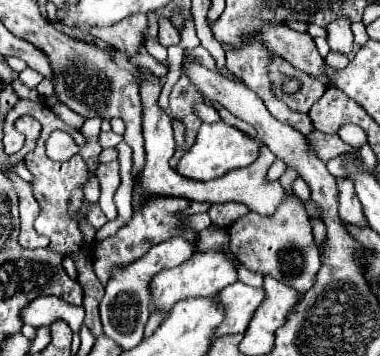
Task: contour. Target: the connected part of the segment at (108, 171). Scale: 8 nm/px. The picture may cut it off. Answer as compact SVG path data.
M115 160L105 164L99 164L95 172L99 180L101 191L99 205L109 221L113 221L113 219L117 217L117 207L115 207L113 197L121 183L119 171L119 162Z

